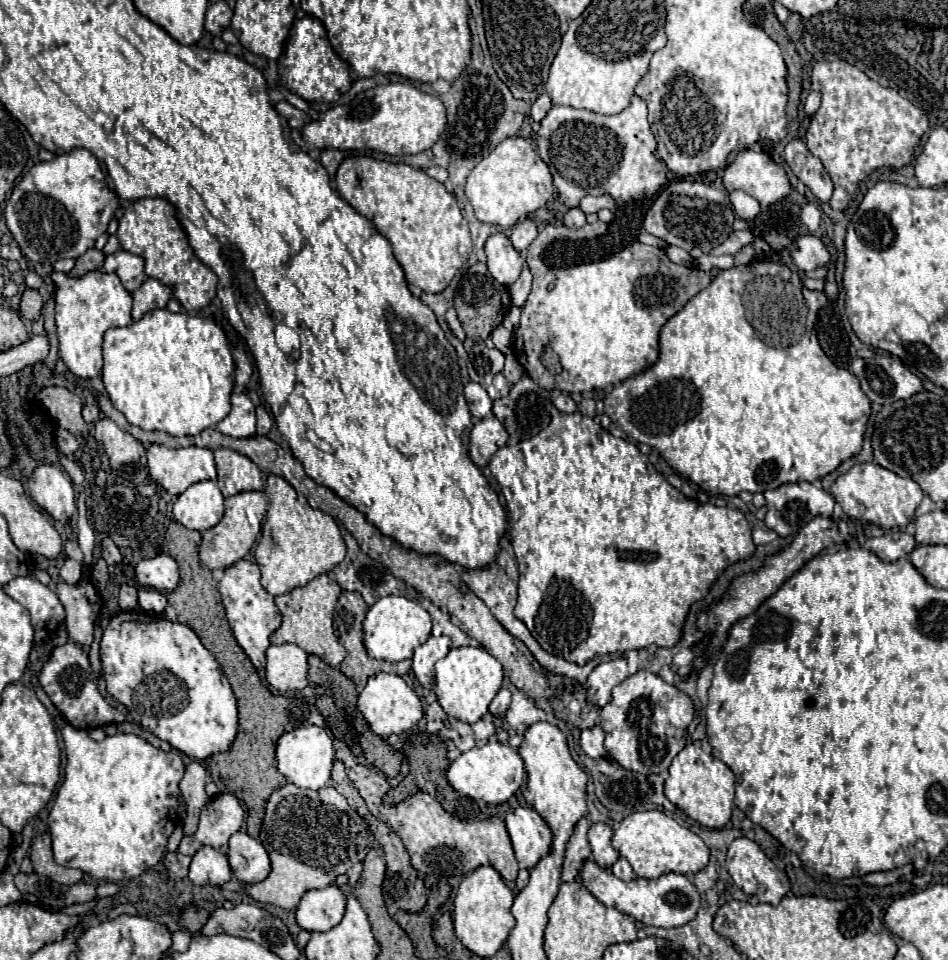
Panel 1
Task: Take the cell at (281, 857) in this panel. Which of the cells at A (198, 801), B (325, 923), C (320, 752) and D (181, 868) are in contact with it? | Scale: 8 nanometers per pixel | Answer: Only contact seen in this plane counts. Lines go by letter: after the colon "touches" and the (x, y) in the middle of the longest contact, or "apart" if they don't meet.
A: apart
B: touches (312, 889)
C: touches (307, 788)
D: apart

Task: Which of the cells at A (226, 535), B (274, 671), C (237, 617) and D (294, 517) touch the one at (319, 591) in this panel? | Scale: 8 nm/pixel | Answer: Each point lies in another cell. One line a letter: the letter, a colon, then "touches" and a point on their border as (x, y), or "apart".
A: apart
B: touches (295, 645)
C: touches (281, 620)
D: touches (303, 585)

